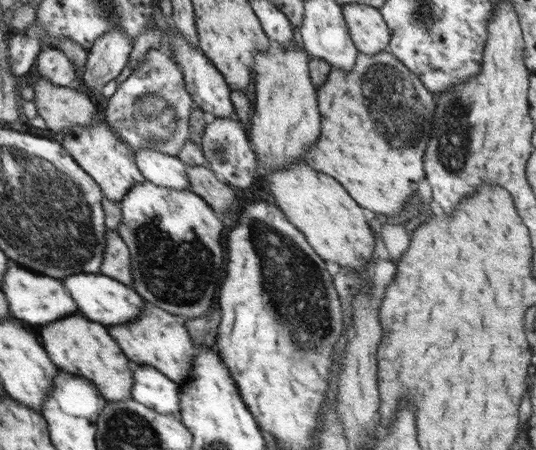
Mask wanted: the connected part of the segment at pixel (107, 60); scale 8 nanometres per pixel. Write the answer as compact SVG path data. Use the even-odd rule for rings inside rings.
M111 27L88 50L83 82L91 90L115 80L128 64L132 38L119 27Z

